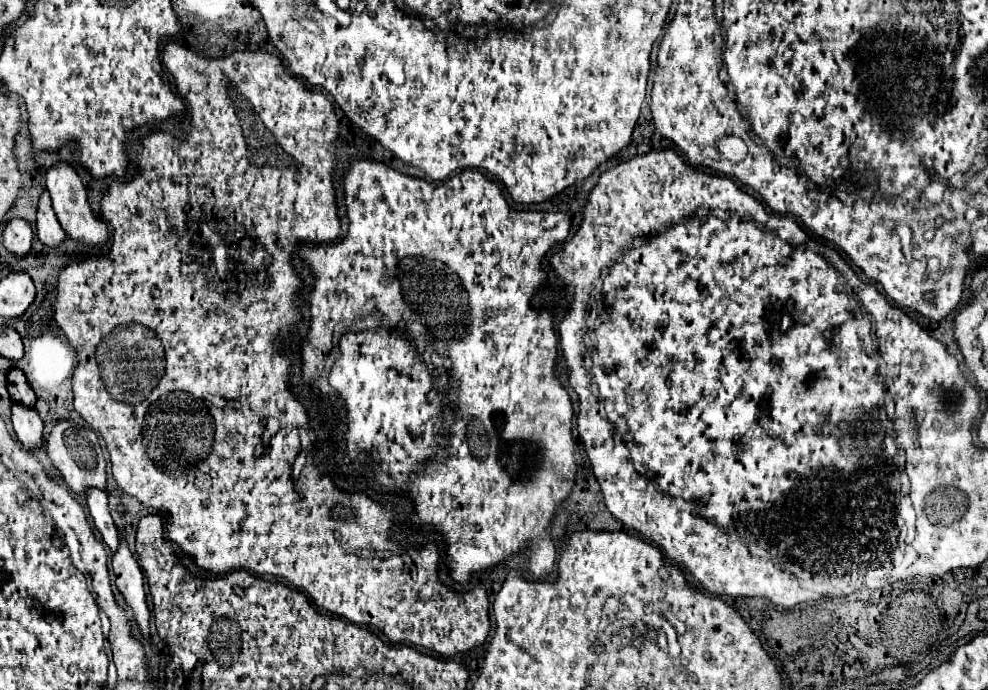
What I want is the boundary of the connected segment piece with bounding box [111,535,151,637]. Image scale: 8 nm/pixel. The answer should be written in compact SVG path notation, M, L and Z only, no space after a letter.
M119 535L119 547L117 553L113 553L111 559L113 573L115 573L115 585L123 593L127 605L133 609L137 625L145 637L149 637L149 609L145 603L145 589L143 589L143 575L133 559L129 545L123 535Z

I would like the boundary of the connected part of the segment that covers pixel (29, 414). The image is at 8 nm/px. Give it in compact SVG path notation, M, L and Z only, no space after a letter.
M21 403L11 405L11 419L13 419L13 429L17 433L17 439L29 447L35 449L41 445L41 435L43 435L43 421L39 413L33 407L25 407Z

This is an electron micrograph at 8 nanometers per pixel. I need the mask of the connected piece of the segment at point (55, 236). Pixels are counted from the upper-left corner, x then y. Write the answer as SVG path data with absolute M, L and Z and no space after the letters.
M43 191L39 205L37 205L37 235L49 247L59 245L65 237L65 231L61 229L57 217L55 217L55 211L51 207L49 191Z

